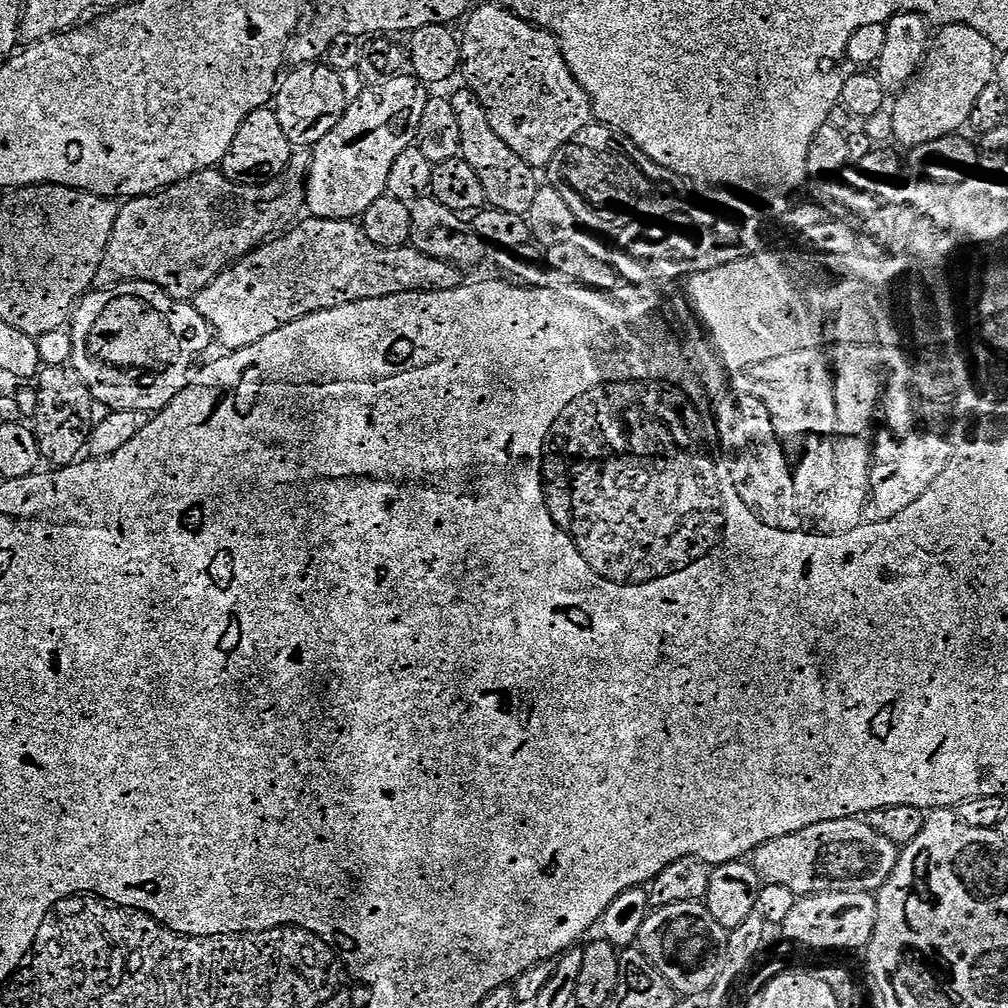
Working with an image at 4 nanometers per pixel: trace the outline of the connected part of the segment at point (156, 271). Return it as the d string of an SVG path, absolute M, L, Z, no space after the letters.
M293 155L286 171L267 182L241 182L220 170L196 172L150 196L129 199L125 203L128 205L116 213L114 230L104 251L108 264L112 264L116 272L124 272L124 281L148 280L177 298L195 298L218 274L297 223L299 212L303 213L306 208L309 165L307 155Z

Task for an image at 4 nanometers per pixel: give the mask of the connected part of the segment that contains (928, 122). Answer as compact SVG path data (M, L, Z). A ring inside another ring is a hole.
M947 24L939 31L920 72L905 85L900 98L892 106L896 140L906 148L959 133L963 129L961 127L971 121L979 95L988 84L993 83L998 70L998 49L983 32L966 24ZM920 118L924 118L924 122ZM904 122L920 126L920 130L912 130L910 134ZM922 130L924 138L920 134Z

